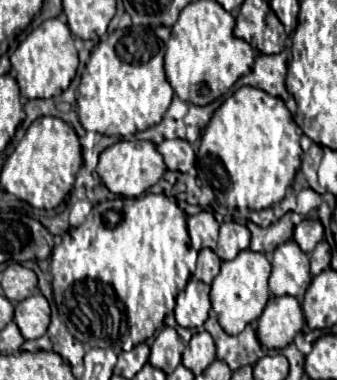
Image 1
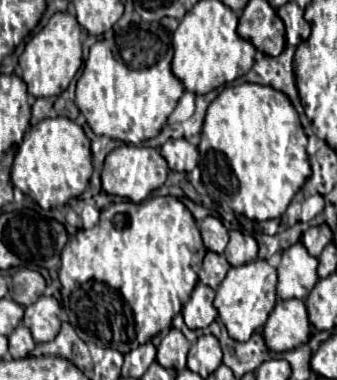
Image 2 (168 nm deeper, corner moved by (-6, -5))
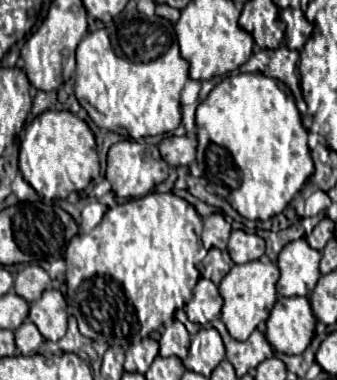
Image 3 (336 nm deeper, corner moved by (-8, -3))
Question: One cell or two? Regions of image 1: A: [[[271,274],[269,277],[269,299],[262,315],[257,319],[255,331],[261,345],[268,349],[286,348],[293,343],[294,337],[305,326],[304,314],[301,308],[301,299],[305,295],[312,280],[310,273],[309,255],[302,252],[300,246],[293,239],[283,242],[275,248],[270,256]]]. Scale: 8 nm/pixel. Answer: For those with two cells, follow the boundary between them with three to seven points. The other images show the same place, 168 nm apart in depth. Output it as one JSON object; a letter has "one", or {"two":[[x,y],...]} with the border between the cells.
{"A":{"two":[[270,294],[293,295],[299,300]]}}

